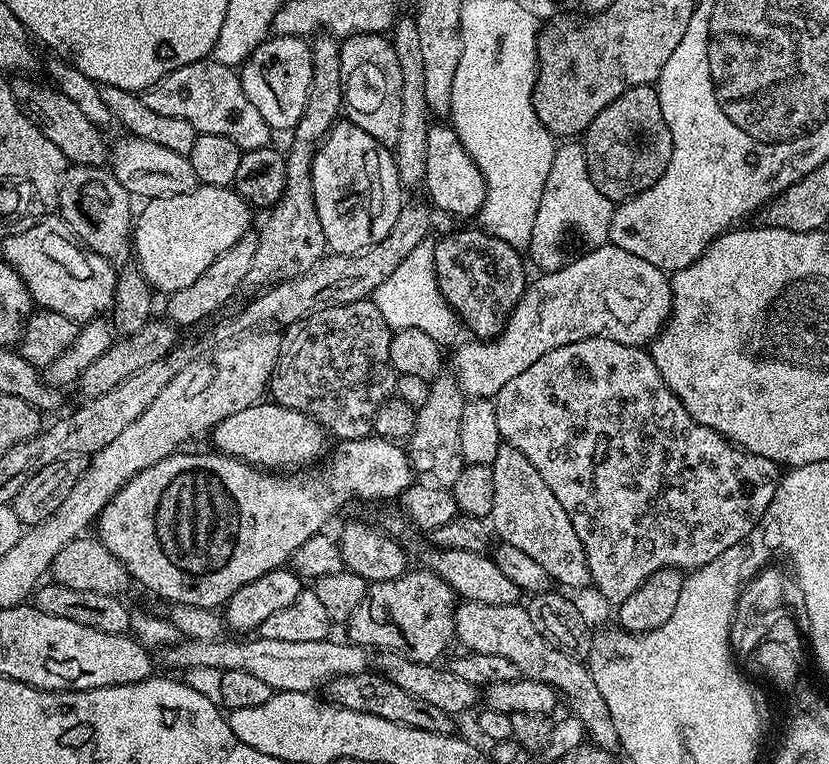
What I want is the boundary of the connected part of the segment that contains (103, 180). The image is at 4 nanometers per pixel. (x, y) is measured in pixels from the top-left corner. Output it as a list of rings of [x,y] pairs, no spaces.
[[[78,164],[69,167],[64,173],[64,181],[60,187],[60,202],[58,205],[58,215],[60,219],[68,223],[68,229],[73,237],[87,251],[96,252],[99,256],[116,258],[119,252],[129,251],[130,241],[134,236],[134,208],[129,192],[119,184],[118,178],[113,176],[107,167],[91,168],[89,164]]]

